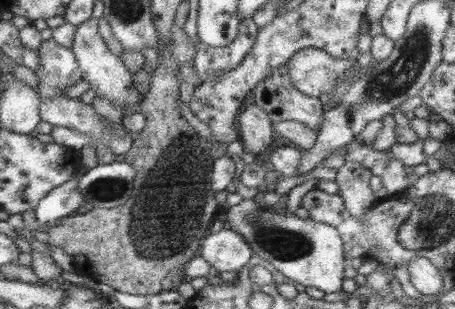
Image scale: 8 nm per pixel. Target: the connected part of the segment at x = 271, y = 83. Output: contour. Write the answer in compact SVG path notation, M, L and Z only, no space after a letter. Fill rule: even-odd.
M285 65L274 68L269 76L262 78L250 94L252 104L260 108L270 120L271 124L279 121L295 121L309 127L312 131L319 131L326 107L322 105L319 98L305 96L298 92L289 80L289 74Z

